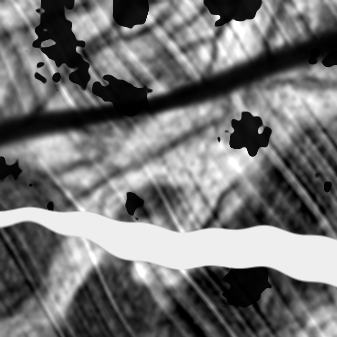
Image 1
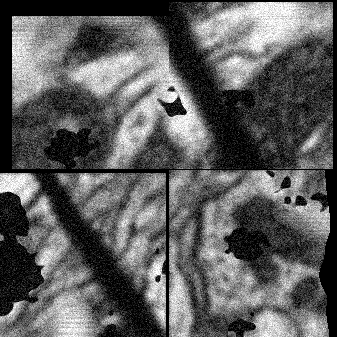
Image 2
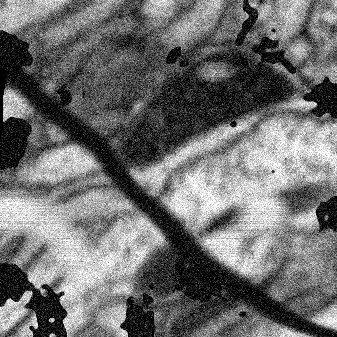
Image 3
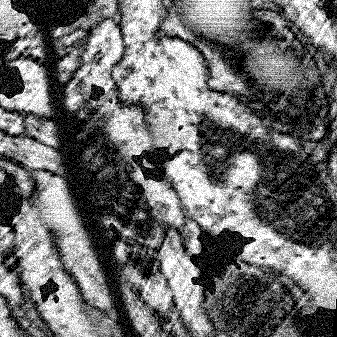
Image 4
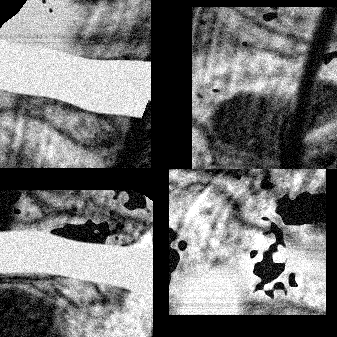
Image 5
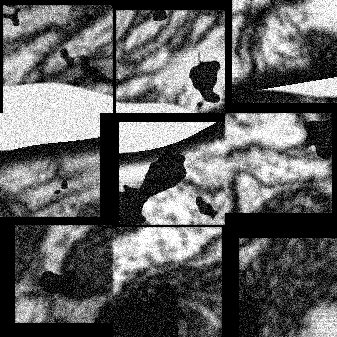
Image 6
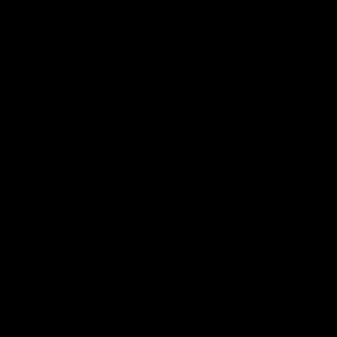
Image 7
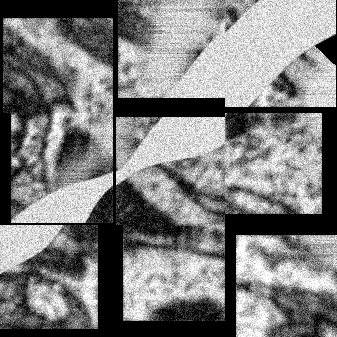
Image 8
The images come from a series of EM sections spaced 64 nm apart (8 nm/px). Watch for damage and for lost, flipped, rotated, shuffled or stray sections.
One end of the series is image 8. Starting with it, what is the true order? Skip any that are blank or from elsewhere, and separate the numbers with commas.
8, 3, 5, 4, 1, 6, 2

